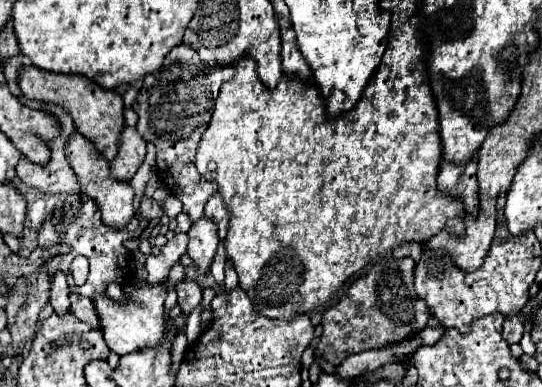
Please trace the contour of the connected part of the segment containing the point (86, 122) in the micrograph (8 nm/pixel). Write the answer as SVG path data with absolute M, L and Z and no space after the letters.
M34 65L20 67L18 85L28 99L40 99L40 101L48 101L48 103L64 107L72 115L78 133L88 137L94 143L94 147L108 161L112 161L116 157L120 133L122 133L122 127L124 127L124 115L122 115L124 103L122 103L122 97L116 91L104 89L98 83L94 83L92 79L86 79L84 75L50 73L50 71L42 71Z

